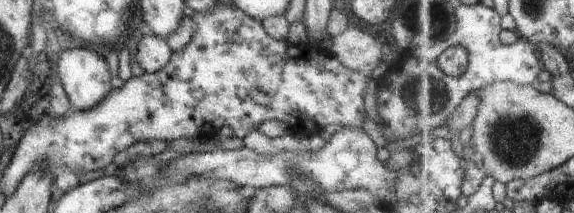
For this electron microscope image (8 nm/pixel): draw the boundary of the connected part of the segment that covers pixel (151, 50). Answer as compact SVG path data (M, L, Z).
M144 35L138 43L136 61L146 73L152 74L170 62L172 53L166 41L154 35Z

